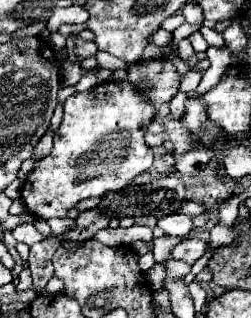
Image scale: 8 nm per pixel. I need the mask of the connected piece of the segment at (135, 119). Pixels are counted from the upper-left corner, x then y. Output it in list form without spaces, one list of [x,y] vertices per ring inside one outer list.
[[[103,82],[91,88],[89,92],[77,92],[65,100],[65,114],[59,130],[53,136],[53,150],[41,162],[35,164],[33,172],[27,176],[25,186],[21,190],[21,198],[25,208],[43,220],[49,218],[65,218],[67,212],[81,200],[91,196],[101,196],[107,192],[115,192],[133,182],[135,176],[149,170],[153,164],[153,152],[145,144],[147,126],[153,122],[157,110],[147,102],[145,90],[141,86],[123,82]]]

